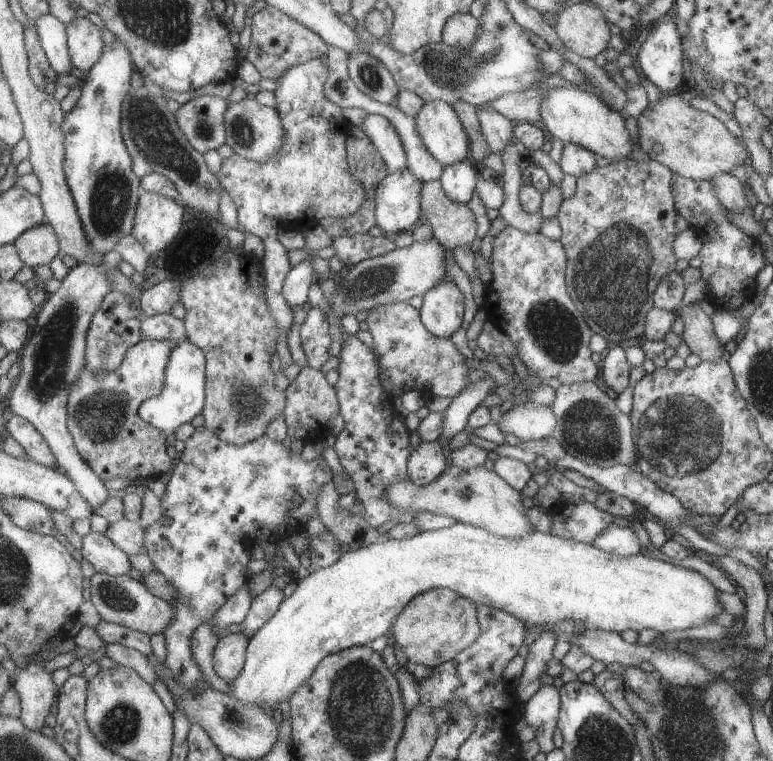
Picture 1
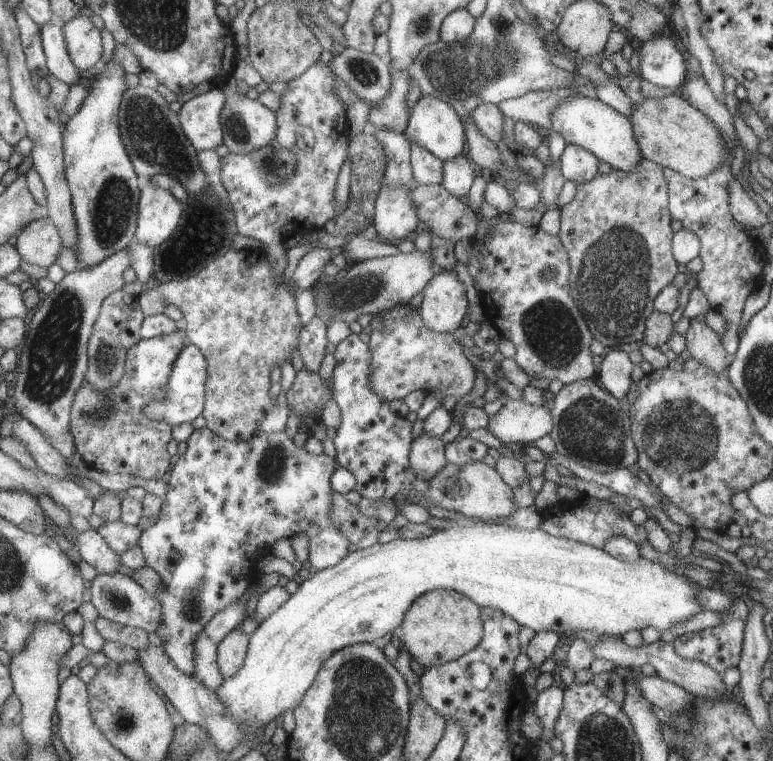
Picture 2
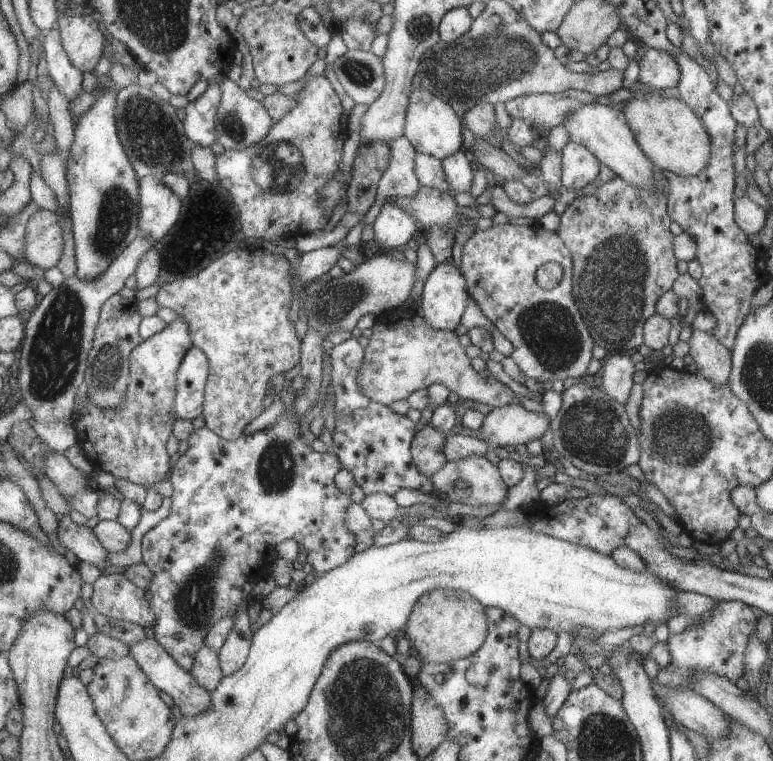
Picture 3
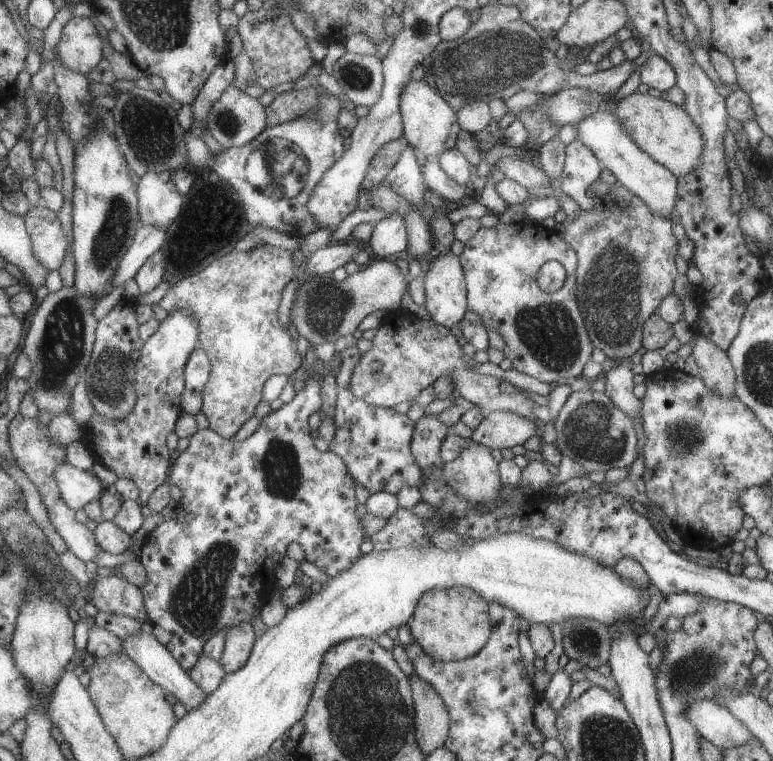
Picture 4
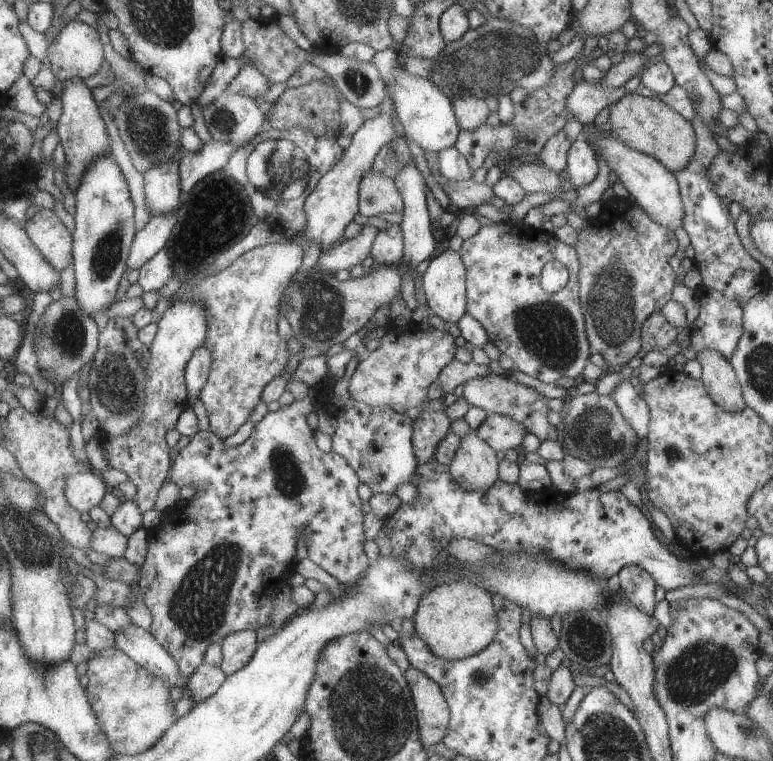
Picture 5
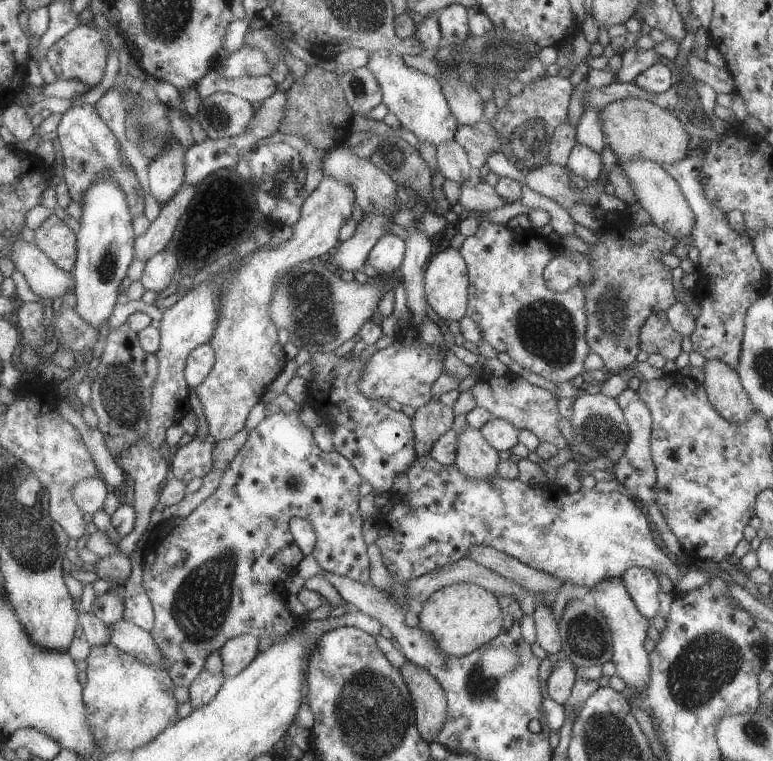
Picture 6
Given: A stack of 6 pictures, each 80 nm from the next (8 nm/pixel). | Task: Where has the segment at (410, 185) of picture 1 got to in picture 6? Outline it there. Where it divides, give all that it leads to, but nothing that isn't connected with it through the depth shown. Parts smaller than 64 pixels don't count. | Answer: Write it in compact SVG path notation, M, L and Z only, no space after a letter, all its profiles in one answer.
M387 232L371 247L364 263L369 264L379 275L389 274L401 266L404 252L404 241Z

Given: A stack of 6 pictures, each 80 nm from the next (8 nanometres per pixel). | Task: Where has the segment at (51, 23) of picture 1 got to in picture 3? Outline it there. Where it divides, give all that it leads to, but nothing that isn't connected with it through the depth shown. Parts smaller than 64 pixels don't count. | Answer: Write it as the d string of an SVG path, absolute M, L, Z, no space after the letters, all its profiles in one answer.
M59 30L44 31L42 49L45 54L46 70L59 92L68 102L81 92L81 75L66 57Z

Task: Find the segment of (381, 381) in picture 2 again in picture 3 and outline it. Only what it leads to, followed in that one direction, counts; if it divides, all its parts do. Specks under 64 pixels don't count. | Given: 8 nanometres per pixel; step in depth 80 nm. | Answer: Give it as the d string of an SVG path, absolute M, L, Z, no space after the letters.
M393 309L377 318L370 328L372 333L364 348L361 368L356 383L358 391L373 402L387 405L405 400L413 391L427 389L430 384L441 383L449 392L455 392L462 402L482 402L492 409L505 405L521 405L519 397L507 385L490 375L477 373L457 341L455 331L437 330L414 309Z

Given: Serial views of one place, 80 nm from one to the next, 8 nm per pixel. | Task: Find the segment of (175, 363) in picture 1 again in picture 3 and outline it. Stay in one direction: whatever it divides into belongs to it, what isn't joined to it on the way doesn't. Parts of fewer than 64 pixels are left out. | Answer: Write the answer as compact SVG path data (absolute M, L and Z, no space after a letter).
M189 347L176 374L176 393L172 406L176 419L193 420L202 414L207 375L206 354L203 354L203 351L197 347Z

